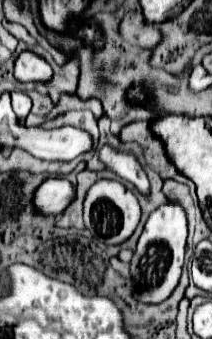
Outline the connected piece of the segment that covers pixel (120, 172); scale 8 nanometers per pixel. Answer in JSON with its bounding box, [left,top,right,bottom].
[100,147,150,195]

